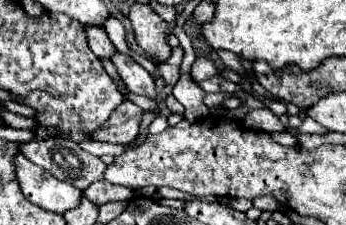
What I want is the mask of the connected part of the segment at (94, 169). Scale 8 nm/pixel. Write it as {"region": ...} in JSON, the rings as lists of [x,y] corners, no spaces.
{"region":[[[37,139],[19,145],[21,153],[47,169],[59,181],[67,181],[79,189],[85,189],[83,181],[103,181],[105,163],[83,151],[75,141],[69,139]]]}

